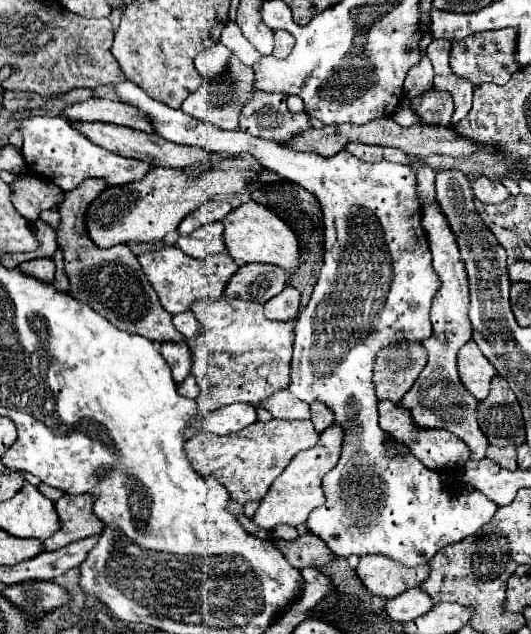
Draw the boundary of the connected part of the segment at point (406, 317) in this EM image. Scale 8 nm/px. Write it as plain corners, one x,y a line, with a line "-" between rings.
123,81
123,83
117,83
115,85
117,89
117,95
125,101
125,103
131,103
139,109
143,109
147,113
147,117
151,119
157,135
161,135
163,139
167,141
173,141
173,143
181,143
181,145
189,145
189,147
201,147
205,151
211,151
211,153
221,153
221,155
237,155
237,153
251,153
261,165
269,167
271,171
279,173
281,177
285,179
291,179
293,183
305,187
309,193
313,193
319,203
321,203
321,213
323,213
323,235
325,235
325,253
323,253
323,267
321,267
321,273
319,273
319,279
313,287
313,293
311,293
311,299
307,303
307,307
299,313
297,321
295,321
295,347
293,347
293,365
291,365
291,383
289,383
289,391
299,397
301,401
305,403
313,403
313,401
323,401
327,403
327,407
333,411
335,415
335,423
343,425
345,429
345,441
343,441
343,451
341,451
341,459
337,463
335,469
331,469
325,479
323,479
323,491
327,495
327,501
323,507
319,509
313,509
311,515
307,517
305,521
305,529
317,537
321,537
329,547
331,551
337,555
337,557
349,557
349,555
385,555
401,565
409,565
409,567
415,567
415,565
423,565
423,563
429,563
431,557
451,545
451,543
459,543
463,541
463,537
467,535
473,535
477,529
481,529
497,511
497,505
487,499
483,493
479,491
471,491
467,495
453,495
449,489
453,487
441,487
441,477
439,477
439,471
433,471
433,469
427,469
421,465
421,461
413,455
409,457
389,457
387,455
387,445
385,445
385,431
379,427
377,423
377,397
375,397
375,389
373,389
373,363
375,363
375,353
387,345
393,345
393,343
399,343
399,341
423,341
427,337
431,337
431,319
429,319
429,311
431,311
431,301
437,293
437,289
441,287
441,281
437,277
437,273
433,271
433,265
431,265
431,251
429,251
429,245
427,245
427,233
425,229
421,227
421,203
419,203
419,195
417,195
417,177
415,177
415,171
407,165
397,165
397,163
389,163
389,161
379,161
379,163
365,163
365,161
359,161
357,157
353,157
351,153
347,151
339,151
335,157
319,157
315,153
301,153
301,151
293,151
293,149
287,149
285,145
279,145
279,143
273,143
273,141
267,141
267,139
261,139
261,137
253,137
253,135
247,135
245,131
237,129
237,131
225,131
225,129
219,129
211,123
203,123
203,121
195,121
191,115
183,113
181,109
175,111
171,107
167,107
165,103
159,103
151,97
147,97
147,93
137,87
135,83
131,81

